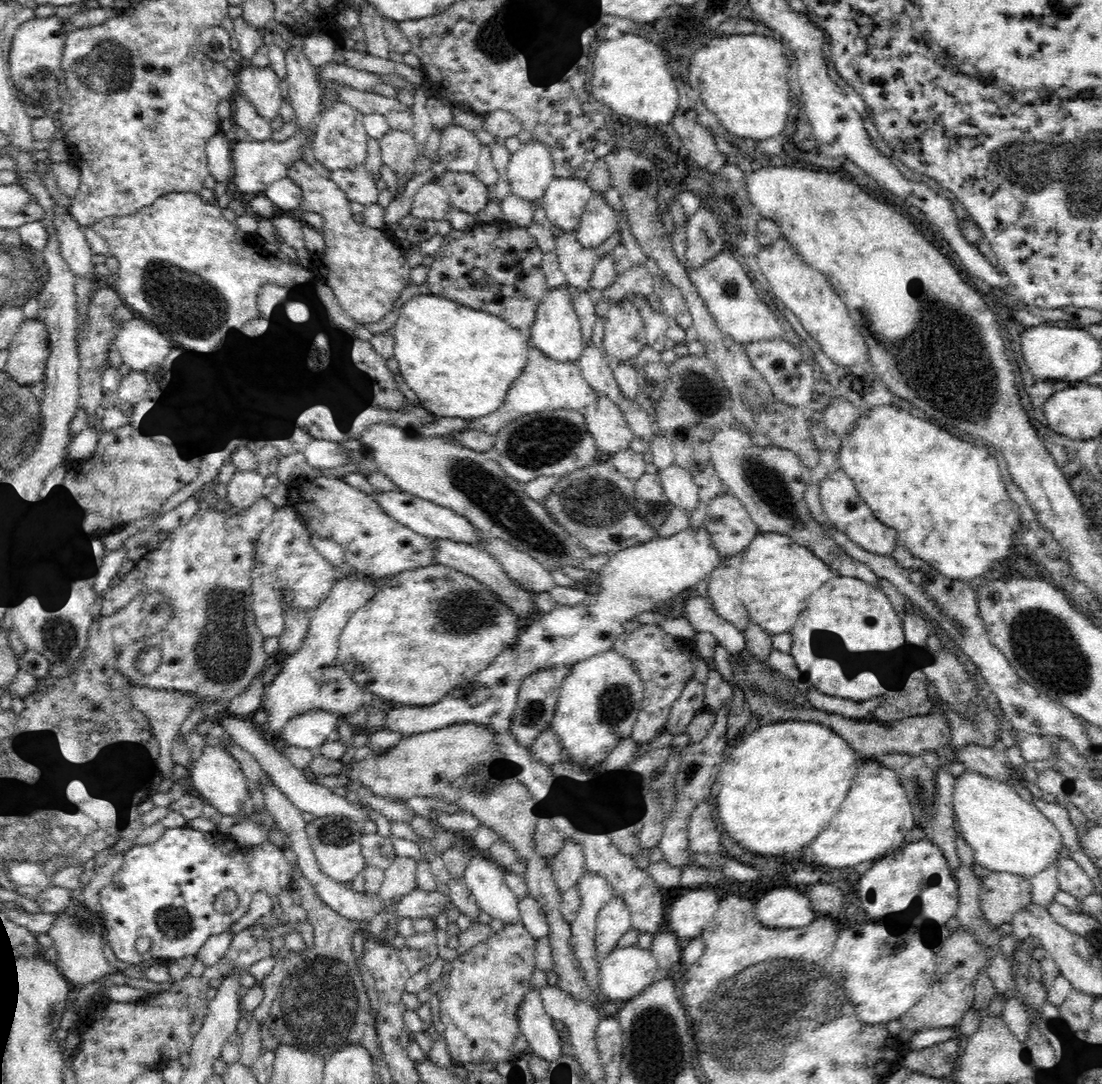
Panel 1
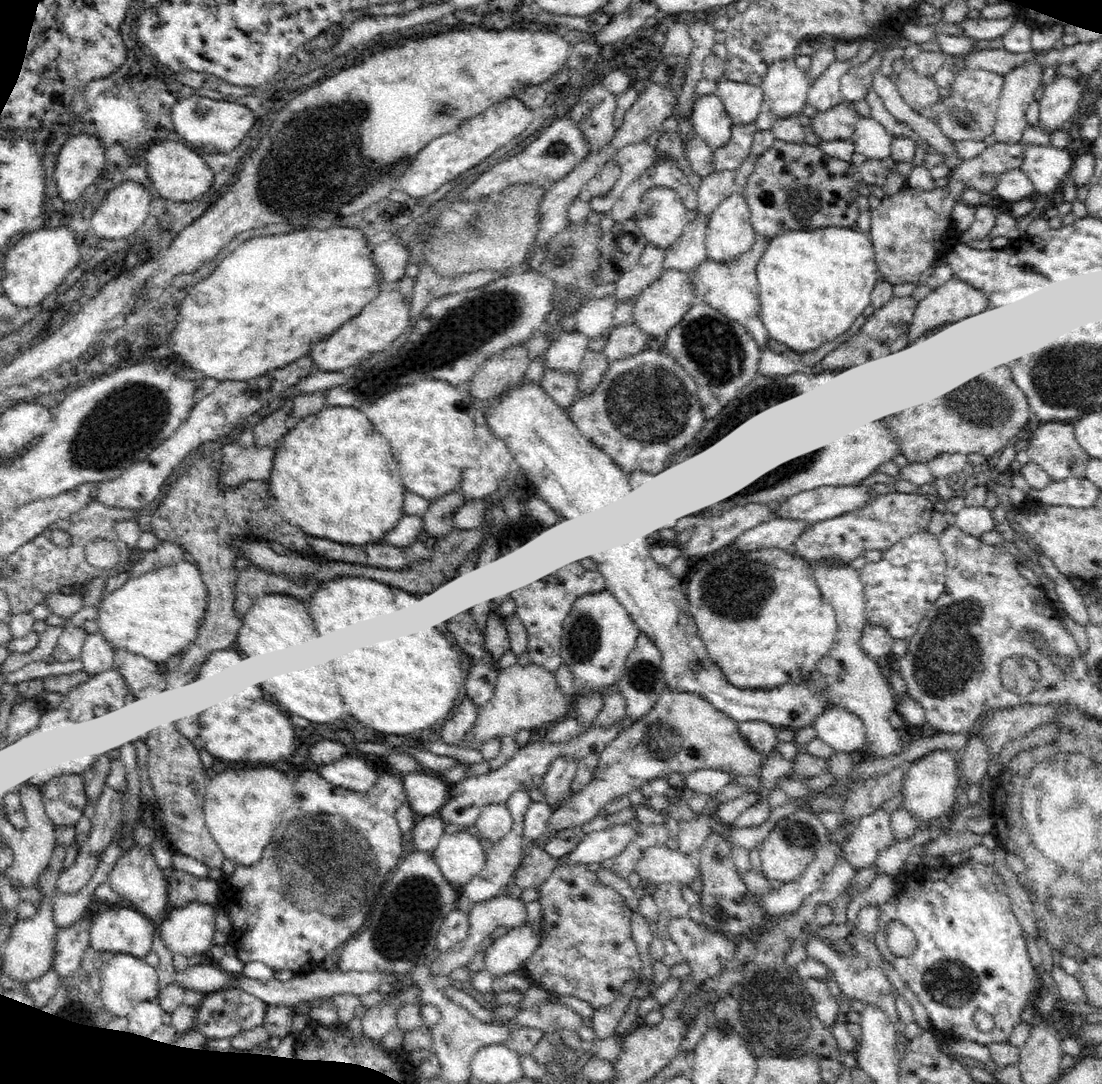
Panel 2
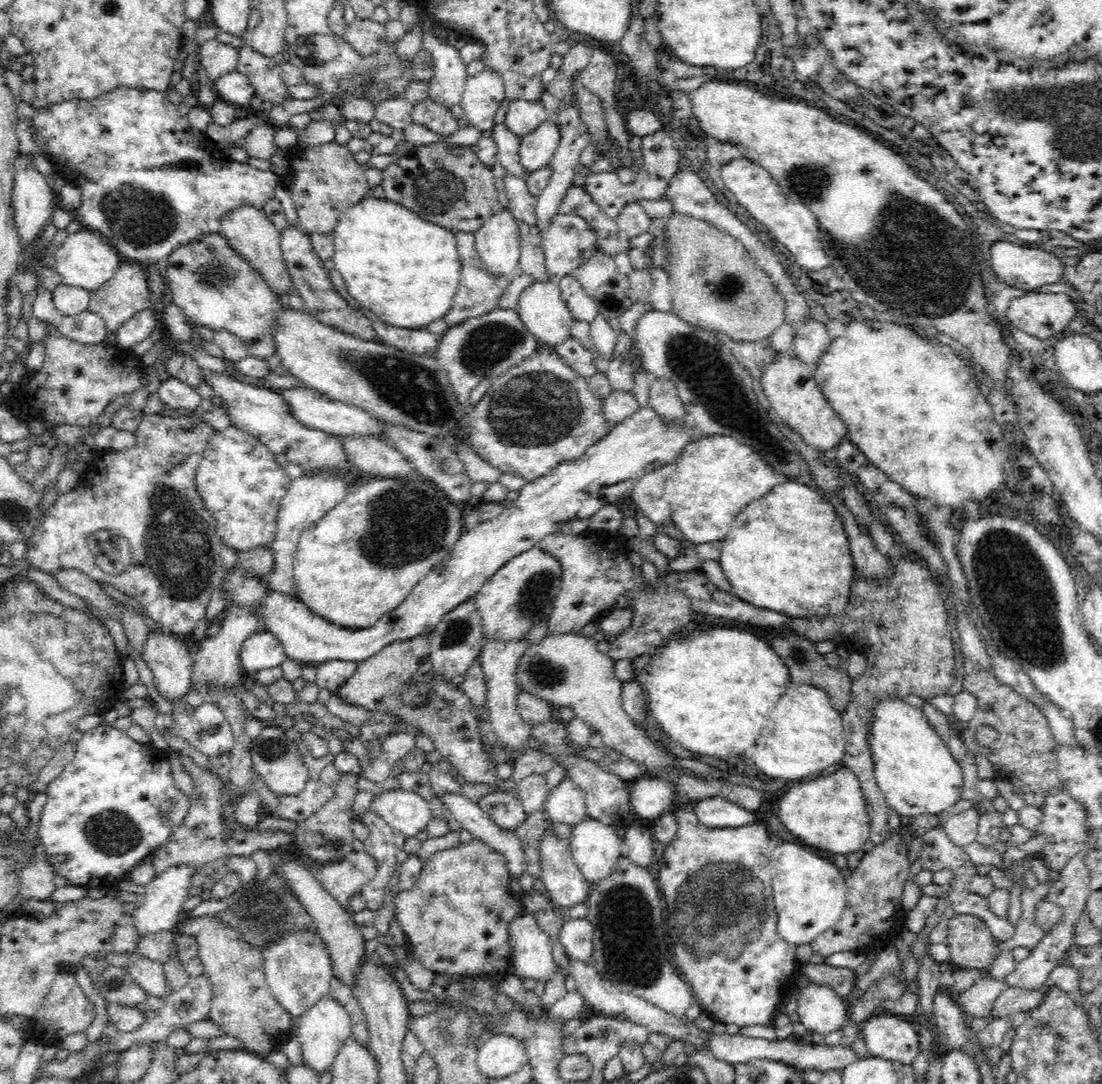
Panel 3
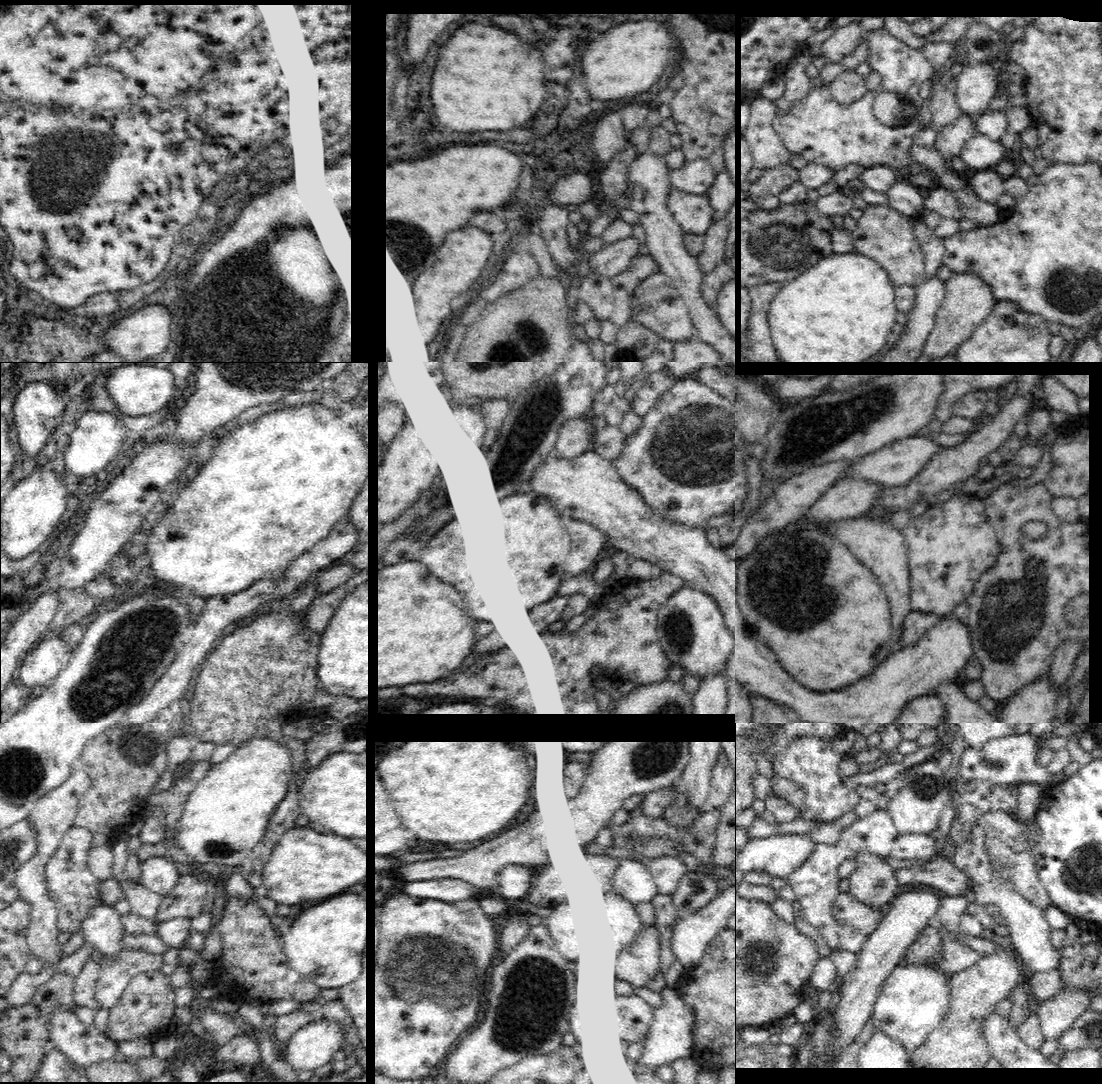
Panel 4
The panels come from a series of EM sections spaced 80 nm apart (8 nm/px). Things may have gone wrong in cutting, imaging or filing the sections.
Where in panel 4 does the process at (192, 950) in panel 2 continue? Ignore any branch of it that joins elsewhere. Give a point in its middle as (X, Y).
(317, 1043)

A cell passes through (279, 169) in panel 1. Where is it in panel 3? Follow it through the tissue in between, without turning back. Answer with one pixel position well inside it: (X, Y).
(216, 58)

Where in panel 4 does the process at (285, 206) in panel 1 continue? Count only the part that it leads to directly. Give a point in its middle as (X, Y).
(980, 153)

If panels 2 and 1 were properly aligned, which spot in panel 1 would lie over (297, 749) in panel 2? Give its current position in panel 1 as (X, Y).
(846, 900)

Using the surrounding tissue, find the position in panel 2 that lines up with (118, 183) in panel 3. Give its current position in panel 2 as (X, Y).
(1100, 354)

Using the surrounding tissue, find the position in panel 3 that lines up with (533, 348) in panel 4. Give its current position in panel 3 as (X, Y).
(702, 276)

